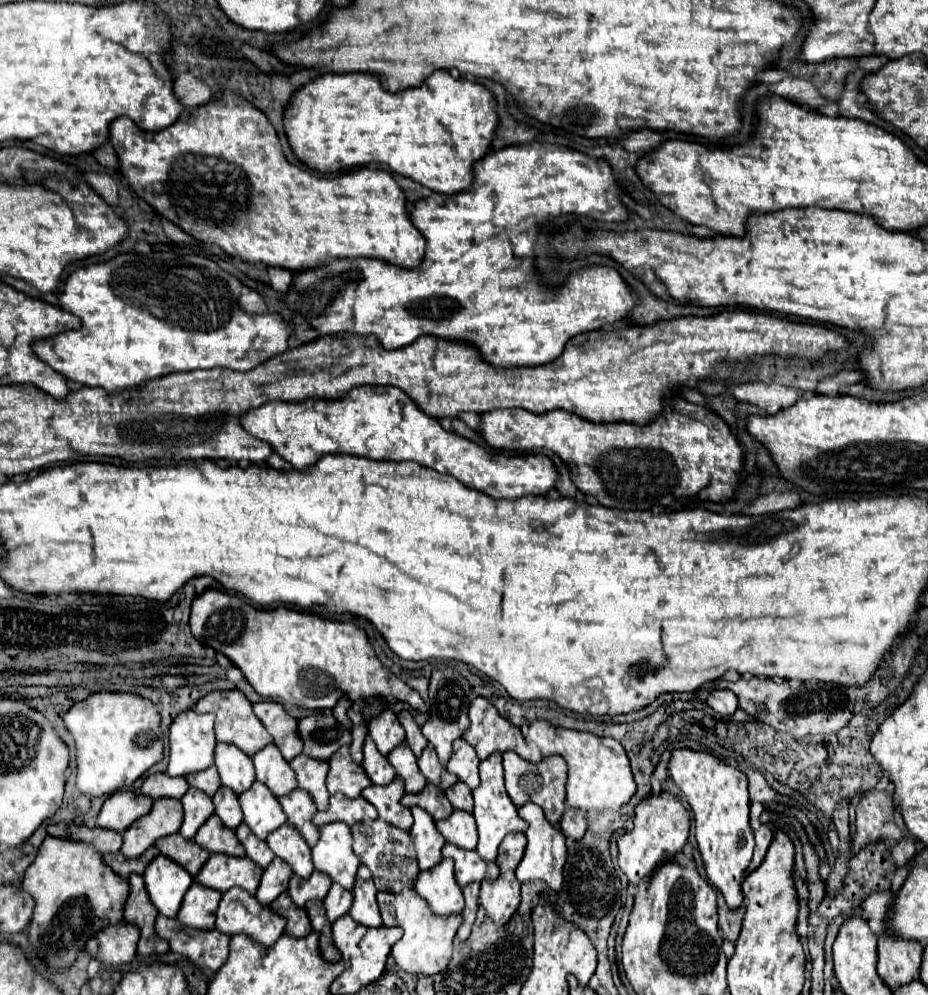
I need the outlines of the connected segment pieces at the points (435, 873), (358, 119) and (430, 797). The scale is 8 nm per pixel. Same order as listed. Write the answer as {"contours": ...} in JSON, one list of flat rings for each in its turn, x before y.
{"contours":[[[444,858,438,866,420,872,414,890,430,902,430,908,440,914,460,914,464,908,462,888,454,878,454,860]],[[436,70,432,72,424,82,422,86,418,88,406,88,406,90,400,90,400,92,386,92,382,90,382,84,378,80,378,76,374,74,364,74,364,72,354,72,354,74,322,74,310,82,306,82,302,88,296,90,296,94,292,96,292,100,288,102,288,106,284,108,284,130,286,130,286,136,288,136,288,144,294,152,294,156,304,162,308,168,312,170,318,170,318,172,336,172,336,170,342,170,342,168,352,168,352,166,364,166,364,164,370,164,370,162,380,162,380,164,386,164,390,166,392,172,396,174,402,174,434,192,440,192,440,194,458,194,462,190,468,190,470,184,472,184,472,164,476,158,482,158,490,146,490,140,494,136,494,130,498,126,498,114,496,114,496,102,494,102,494,96,480,84,472,84,468,80,454,80,446,70]],[[426,784,426,788,422,792,416,792,416,794,404,794,402,796,402,804,406,808,412,808,412,806,422,806,428,814,432,814,434,820,440,820,440,818,448,818,454,808,450,804,450,800,446,798,444,790,440,790,438,786,434,784]]]}

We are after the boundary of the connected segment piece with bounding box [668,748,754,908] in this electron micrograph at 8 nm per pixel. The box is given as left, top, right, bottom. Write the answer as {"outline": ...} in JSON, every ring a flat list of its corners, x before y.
{"outline":[[690,748,674,750,668,768,672,780,686,794,694,812,696,840,708,882,722,892,730,908,738,908,744,898,740,886,754,850,754,834,748,818,748,778,744,772,724,764,716,756]]}

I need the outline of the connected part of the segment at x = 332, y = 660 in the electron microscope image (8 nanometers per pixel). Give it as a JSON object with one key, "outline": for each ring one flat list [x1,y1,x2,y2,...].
{"outline":[[208,588,192,602,190,628,202,644,228,656,262,698,324,710,334,708,342,694,350,700,382,696,424,710,420,694,382,666,366,632,352,622,326,620,286,606,264,610,240,596]]}

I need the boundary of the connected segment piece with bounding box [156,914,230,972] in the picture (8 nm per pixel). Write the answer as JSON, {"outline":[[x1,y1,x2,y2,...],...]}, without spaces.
{"outline":[[158,916,156,932,170,942,174,952,188,956,200,970,210,968,216,972,228,958,230,936,220,934,216,928,212,930,194,930,180,924,176,918]]}

